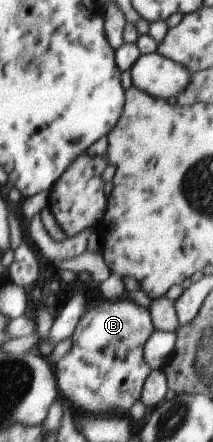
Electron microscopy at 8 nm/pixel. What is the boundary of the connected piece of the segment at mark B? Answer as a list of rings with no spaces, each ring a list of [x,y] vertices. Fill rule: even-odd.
[[[124,297],[119,300],[102,302],[102,304],[88,309],[80,318],[74,328],[69,350],[61,360],[52,365],[57,392],[73,413],[111,415],[116,410],[125,415],[135,405],[140,396],[140,388],[152,370],[143,358],[144,344],[154,330],[148,312],[149,310],[140,308],[138,304]]]

